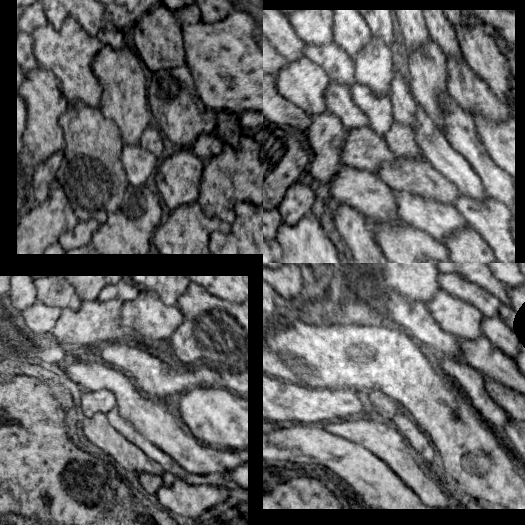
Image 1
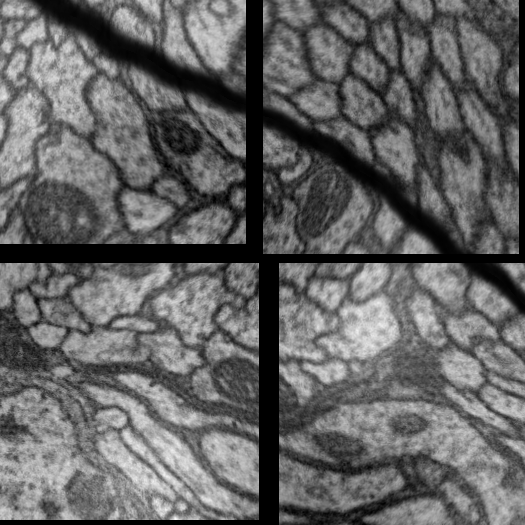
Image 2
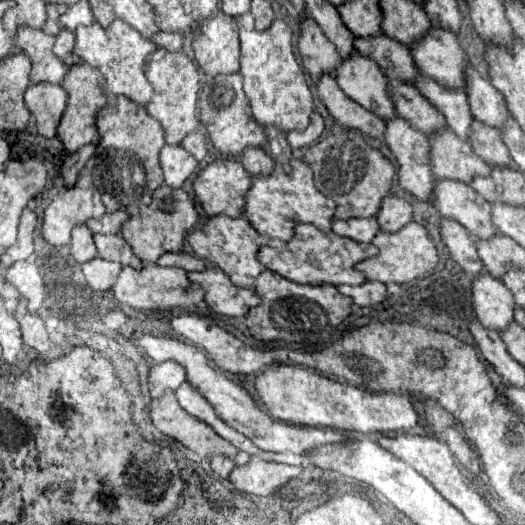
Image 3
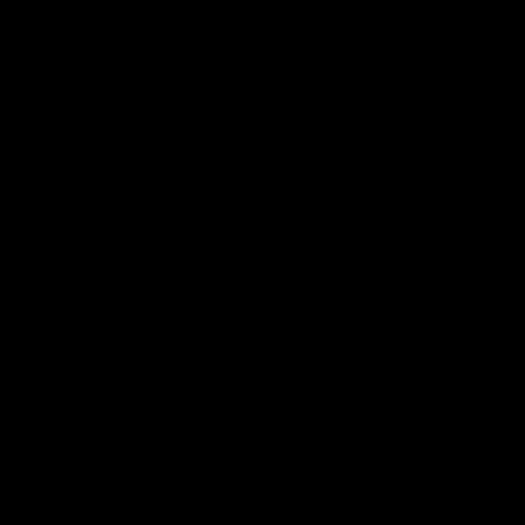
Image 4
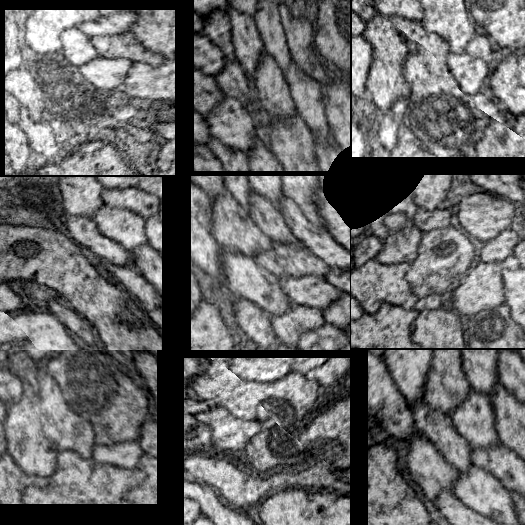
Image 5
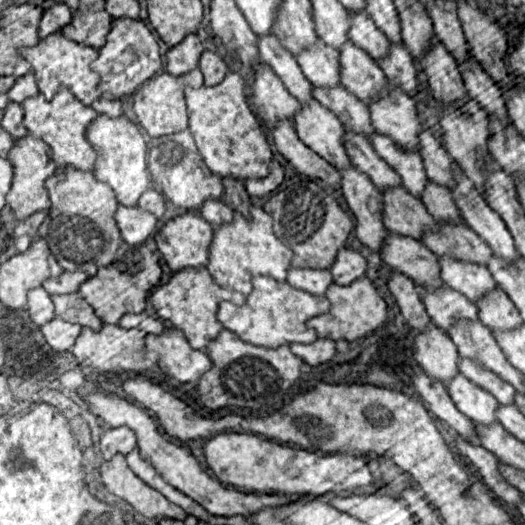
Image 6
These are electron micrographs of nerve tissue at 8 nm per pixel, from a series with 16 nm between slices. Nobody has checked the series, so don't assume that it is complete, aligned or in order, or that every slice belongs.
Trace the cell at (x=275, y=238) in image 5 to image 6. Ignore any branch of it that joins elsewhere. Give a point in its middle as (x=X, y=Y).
(x=439, y=199)

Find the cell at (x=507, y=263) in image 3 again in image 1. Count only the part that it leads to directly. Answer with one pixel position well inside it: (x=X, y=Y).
(x=408, y=249)

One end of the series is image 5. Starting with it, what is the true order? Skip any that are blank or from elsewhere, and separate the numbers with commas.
5, 3, 2, 6, 1

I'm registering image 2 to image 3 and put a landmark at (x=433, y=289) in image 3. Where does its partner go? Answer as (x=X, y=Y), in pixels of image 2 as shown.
(x=399, y=364)

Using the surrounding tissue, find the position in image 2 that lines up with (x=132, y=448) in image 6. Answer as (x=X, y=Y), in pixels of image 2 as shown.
(x=124, y=426)

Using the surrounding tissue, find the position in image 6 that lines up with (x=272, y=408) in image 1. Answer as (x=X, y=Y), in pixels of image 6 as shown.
(x=281, y=479)

